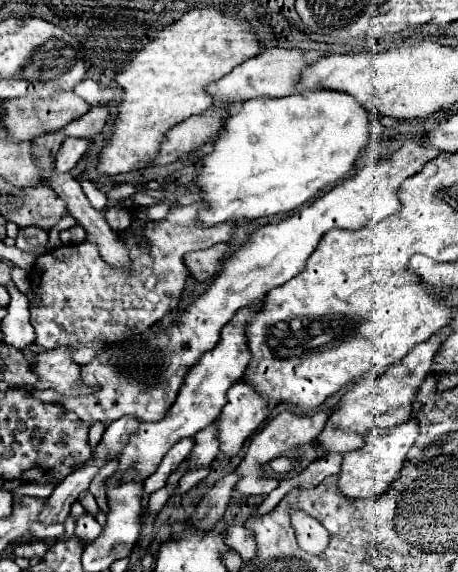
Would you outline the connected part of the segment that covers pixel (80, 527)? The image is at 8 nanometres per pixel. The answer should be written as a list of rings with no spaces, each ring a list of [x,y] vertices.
[[[83,513],[79,519],[77,519],[77,527],[75,527],[75,535],[79,535],[79,537],[83,537],[83,541],[85,543],[89,543],[89,541],[93,541],[99,533],[101,533],[101,525],[97,523],[97,519],[91,515],[91,513]]]

